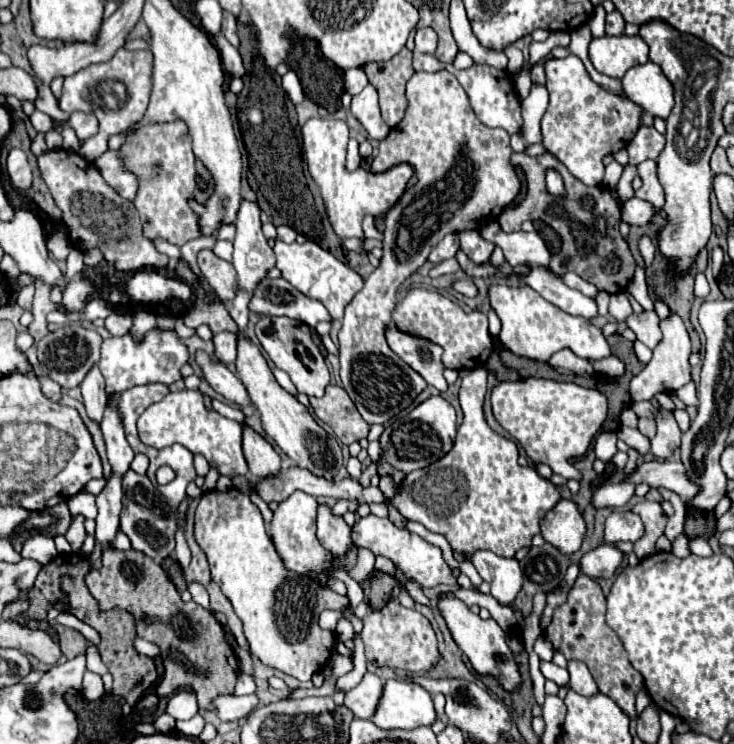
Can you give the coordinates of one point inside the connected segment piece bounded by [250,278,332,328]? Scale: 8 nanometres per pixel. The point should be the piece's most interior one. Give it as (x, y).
(272, 297)

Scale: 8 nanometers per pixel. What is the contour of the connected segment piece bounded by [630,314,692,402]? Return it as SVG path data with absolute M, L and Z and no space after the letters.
M670 314L668 320L662 320L660 322L660 328L662 328L664 338L654 348L652 360L646 364L646 368L638 376L634 376L630 380L630 396L632 396L632 402L650 400L656 392L678 390L680 386L684 386L684 384L690 382L690 362L688 362L688 356L692 354L692 350L690 350L690 338L688 338L688 332L686 332L684 322L676 314Z

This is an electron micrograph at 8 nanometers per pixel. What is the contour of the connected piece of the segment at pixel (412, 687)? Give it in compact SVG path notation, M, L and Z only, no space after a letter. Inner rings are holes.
M388 680L380 698L378 710L372 722L380 728L404 728L432 726L436 720L432 696L418 684L406 684L400 680Z

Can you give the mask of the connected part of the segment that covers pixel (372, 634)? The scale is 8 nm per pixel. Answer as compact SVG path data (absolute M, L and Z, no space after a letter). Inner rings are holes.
M390 600L381 610L370 610L362 620L364 628L360 632L366 648L368 662L386 668L398 668L408 672L428 670L438 662L438 648L436 648L436 634L430 622L416 612L414 608L404 608L396 600Z

